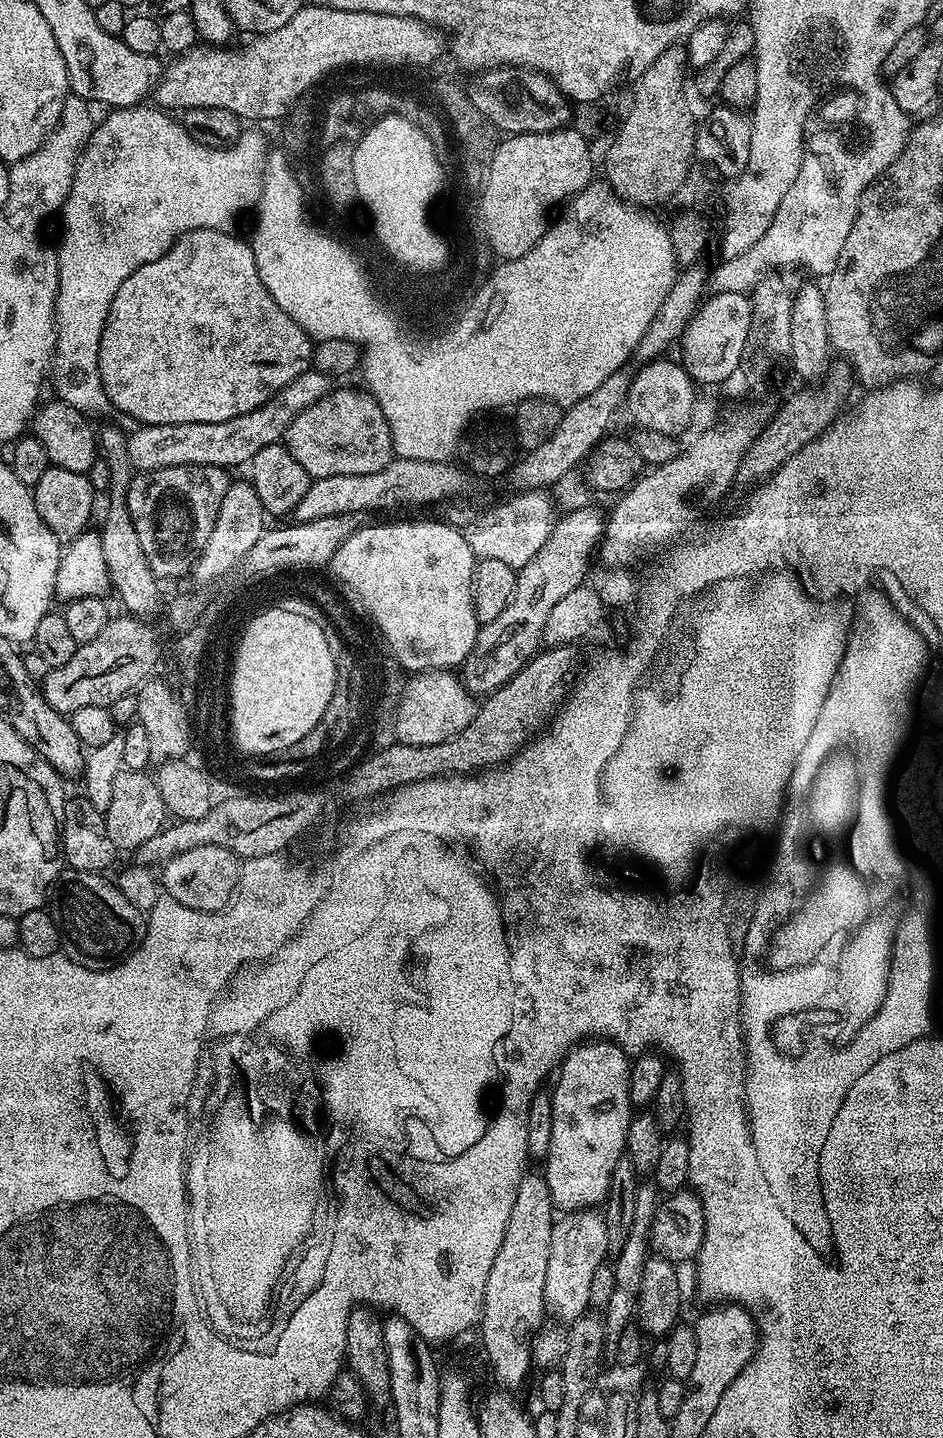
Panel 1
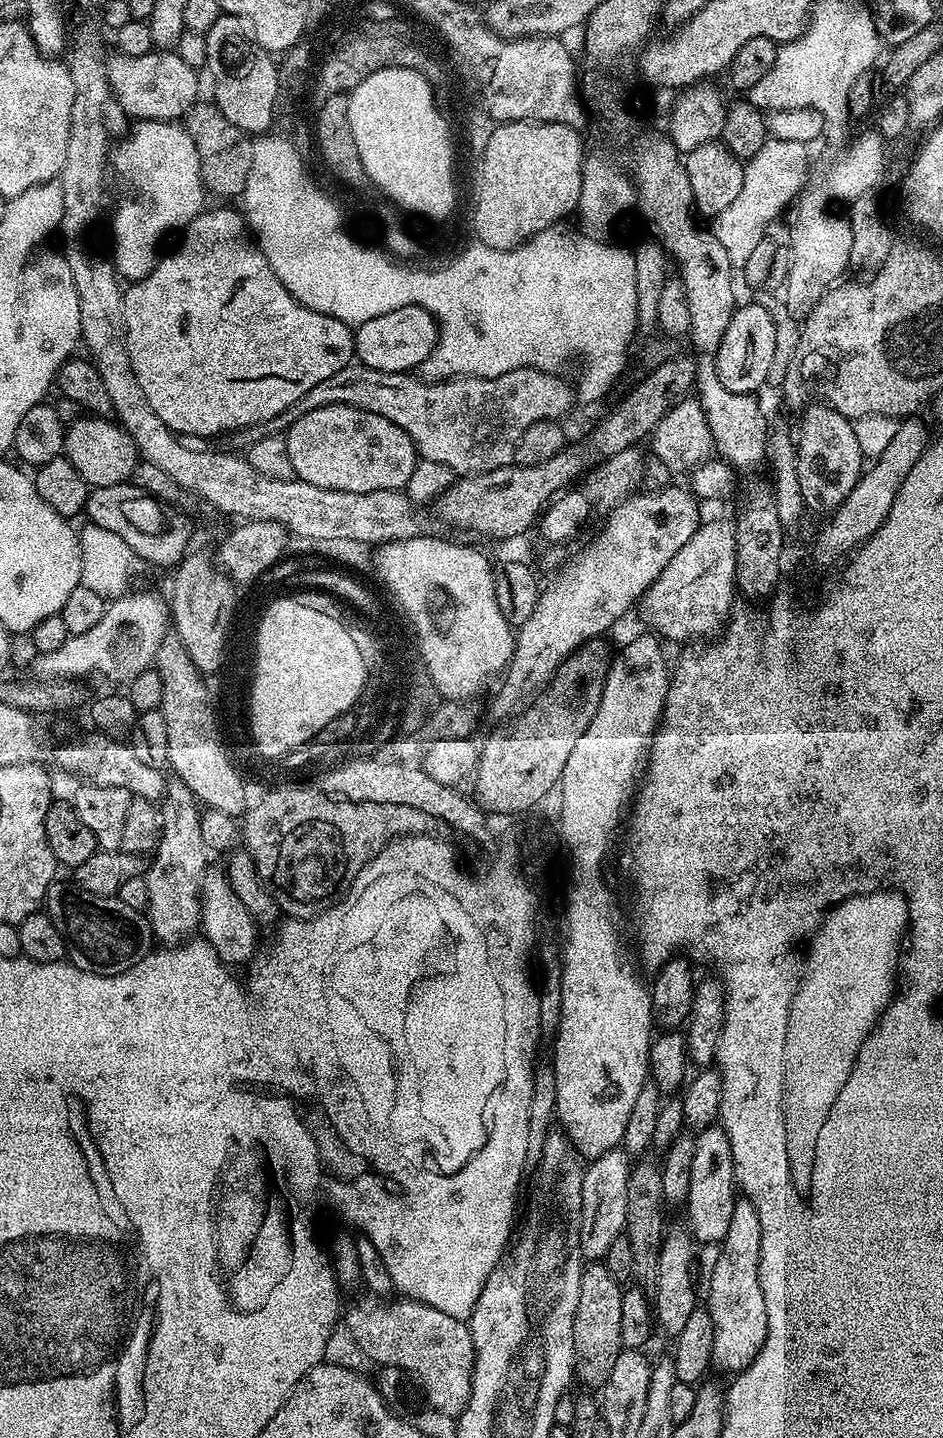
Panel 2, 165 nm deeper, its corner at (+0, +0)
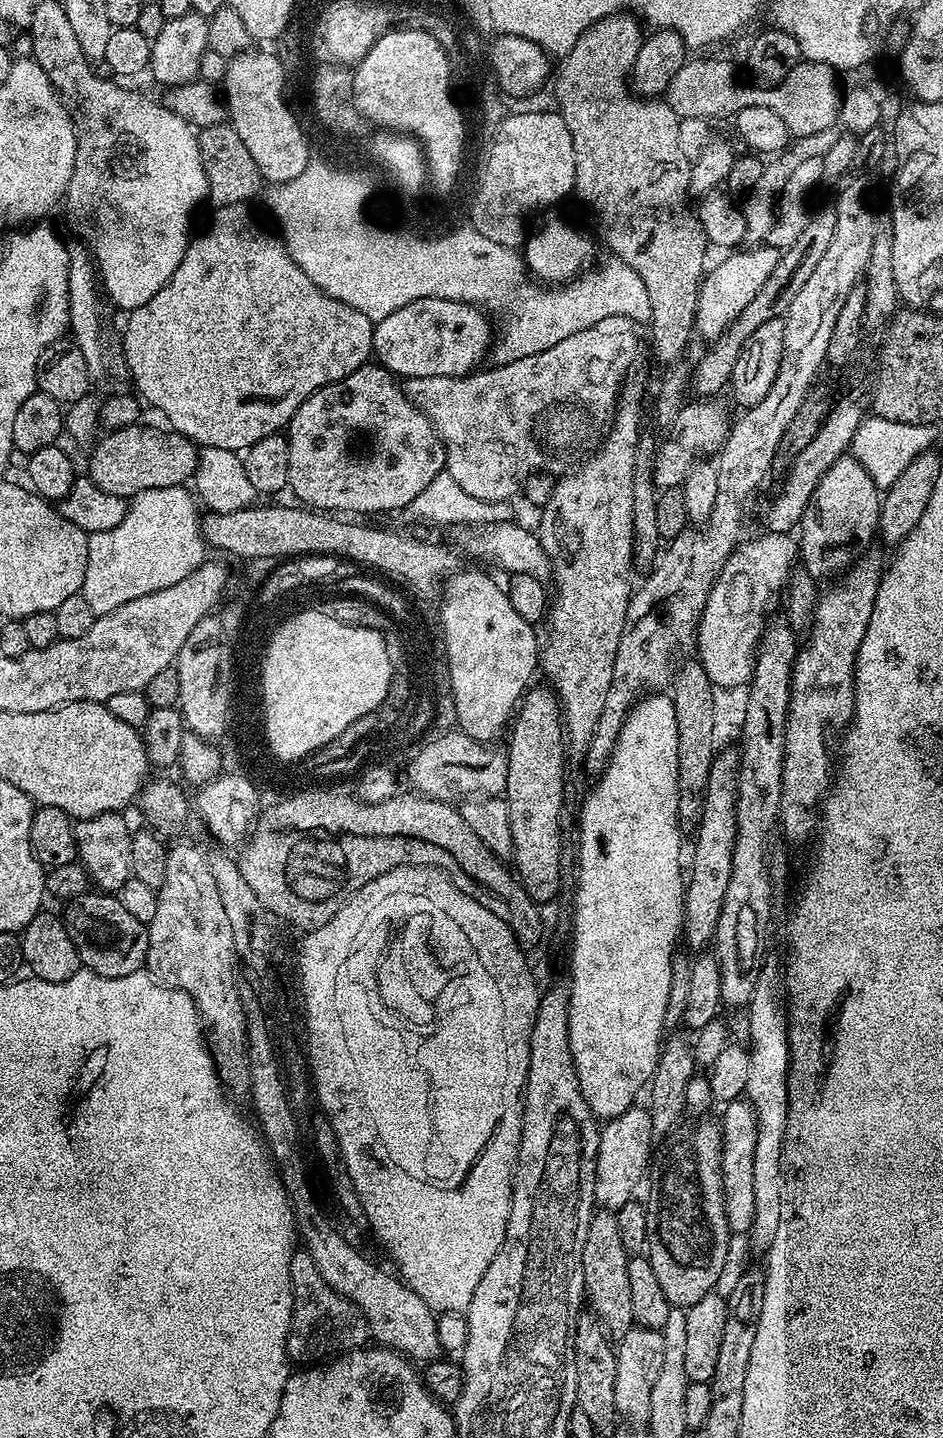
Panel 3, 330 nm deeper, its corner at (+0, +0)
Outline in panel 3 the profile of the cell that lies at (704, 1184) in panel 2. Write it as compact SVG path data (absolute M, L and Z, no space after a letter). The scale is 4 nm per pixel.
M747 1099L731 1100L723 1105L724 1117L719 1117L720 1126L720 1177L724 1187L724 1205L728 1227L733 1233L751 1233L754 1222L754 1142L756 1141L756 1115Z

